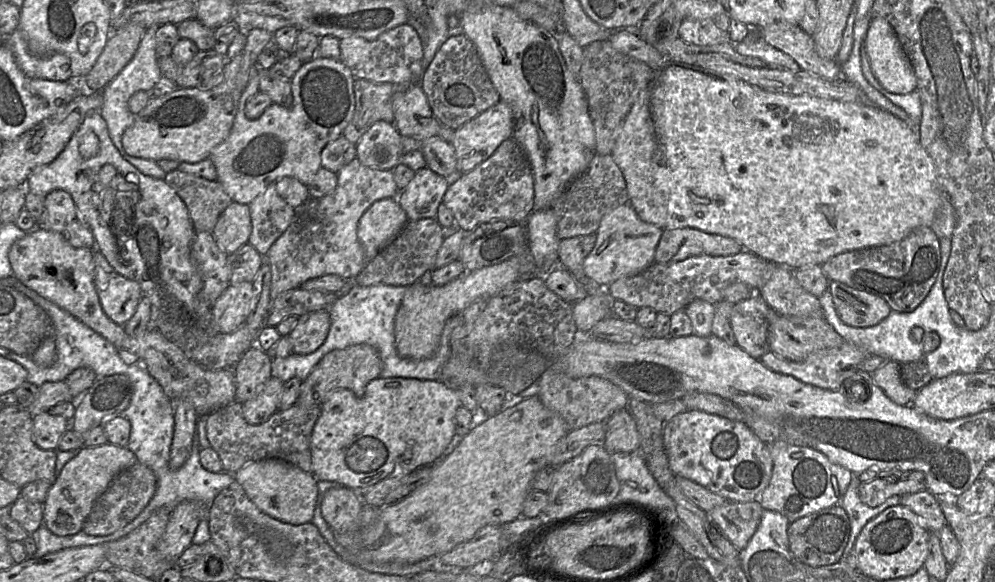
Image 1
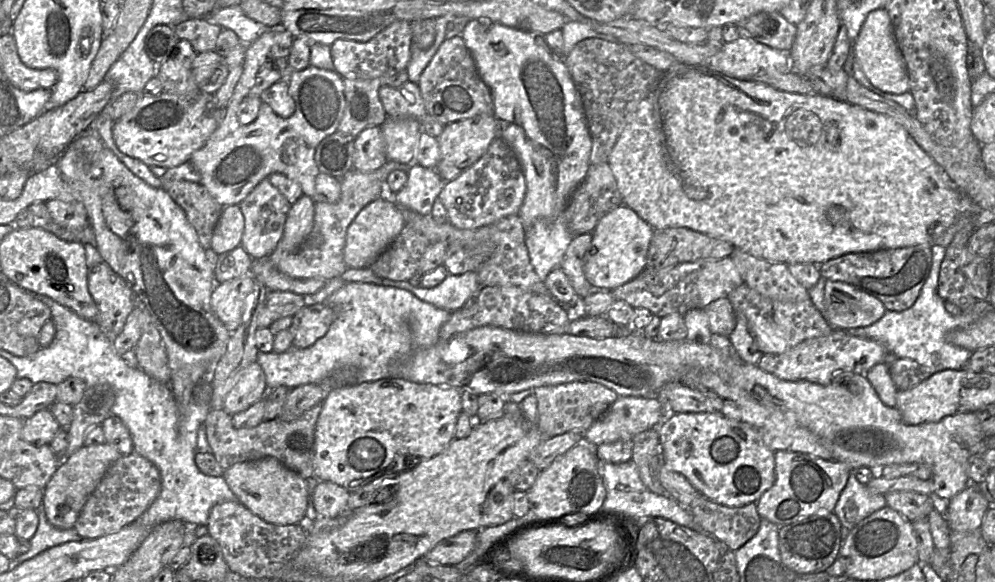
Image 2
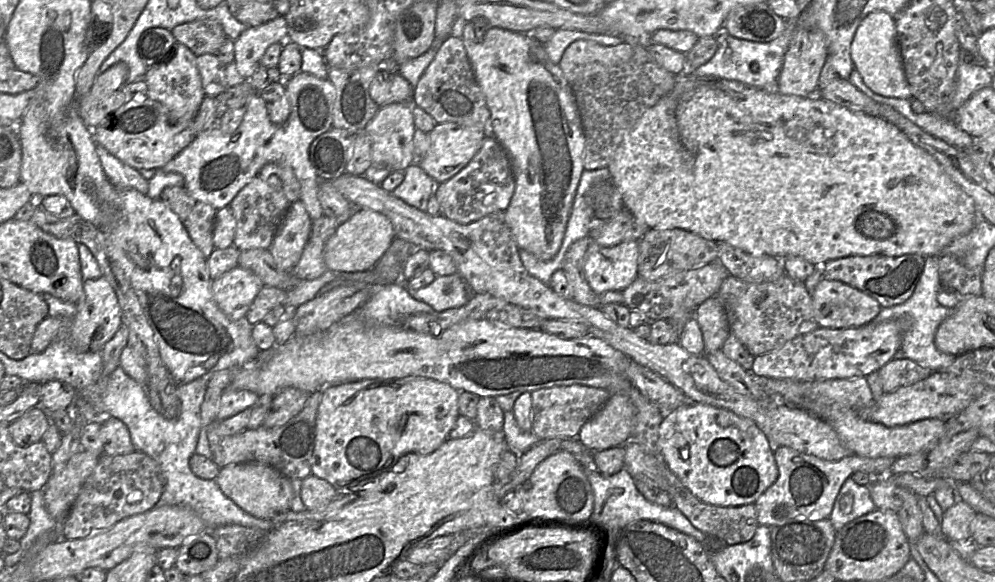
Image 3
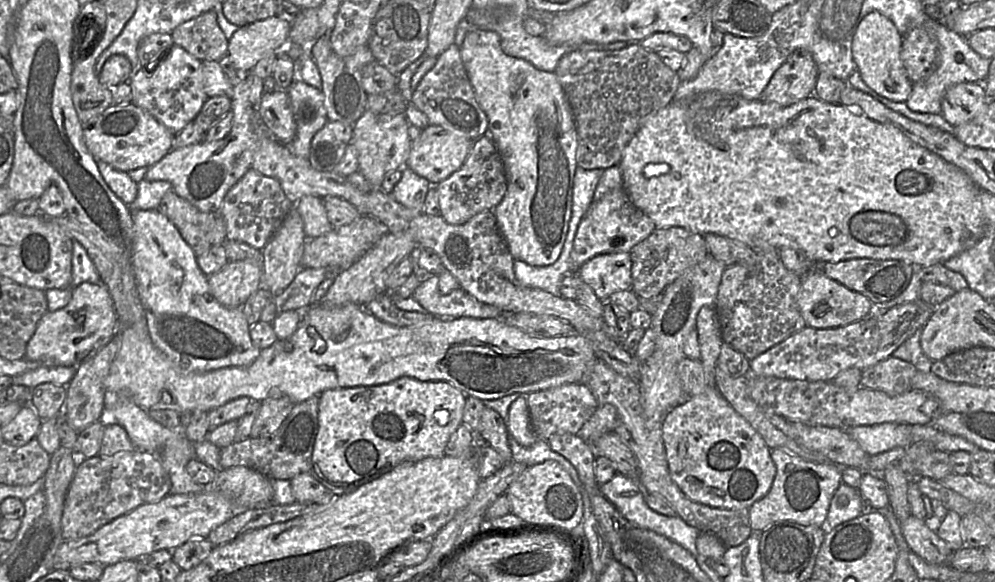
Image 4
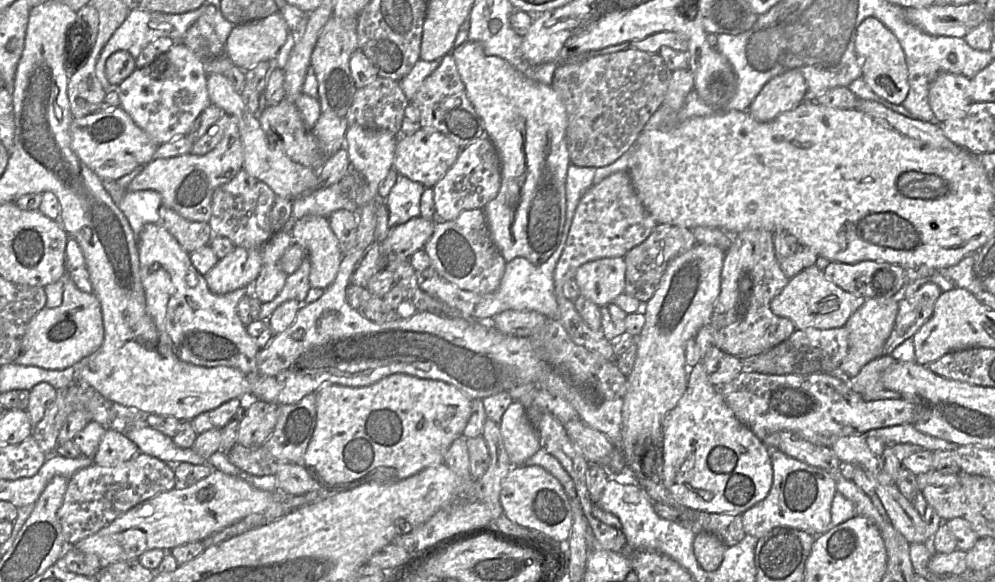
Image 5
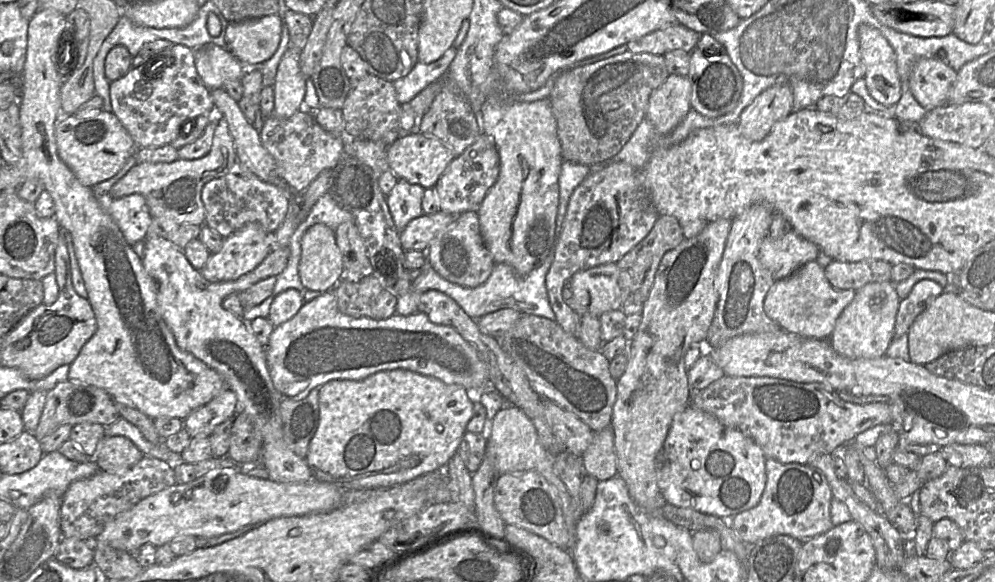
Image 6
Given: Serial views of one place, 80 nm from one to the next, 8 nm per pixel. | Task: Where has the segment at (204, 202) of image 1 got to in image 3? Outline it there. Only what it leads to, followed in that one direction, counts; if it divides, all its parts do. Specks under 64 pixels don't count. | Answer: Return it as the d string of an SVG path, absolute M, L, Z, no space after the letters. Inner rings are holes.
M184 185L165 188L160 199L178 215L193 243L207 258L215 248L213 230L217 209L194 198Z

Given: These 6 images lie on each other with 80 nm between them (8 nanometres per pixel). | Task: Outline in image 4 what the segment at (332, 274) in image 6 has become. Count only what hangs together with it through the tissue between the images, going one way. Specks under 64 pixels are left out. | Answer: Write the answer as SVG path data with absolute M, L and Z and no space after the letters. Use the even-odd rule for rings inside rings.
M303 196L296 208L304 222L304 232L307 239L317 238L333 229L324 207L323 198L318 196Z

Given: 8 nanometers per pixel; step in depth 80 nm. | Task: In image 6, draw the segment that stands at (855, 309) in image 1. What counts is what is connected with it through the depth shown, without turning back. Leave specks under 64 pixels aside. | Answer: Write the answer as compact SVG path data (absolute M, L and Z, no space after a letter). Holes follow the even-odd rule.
M810 261L785 279L775 281L764 299L765 314L782 330L800 336L827 339L843 310L852 302L854 290L837 290L828 282L823 267Z

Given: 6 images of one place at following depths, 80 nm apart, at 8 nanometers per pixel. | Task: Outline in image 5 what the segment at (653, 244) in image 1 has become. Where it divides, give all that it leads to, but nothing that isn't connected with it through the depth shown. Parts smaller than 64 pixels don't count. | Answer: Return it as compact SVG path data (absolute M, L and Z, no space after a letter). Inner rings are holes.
M624 257L601 258L580 266L574 279L580 296L601 308L624 292L625 274Z

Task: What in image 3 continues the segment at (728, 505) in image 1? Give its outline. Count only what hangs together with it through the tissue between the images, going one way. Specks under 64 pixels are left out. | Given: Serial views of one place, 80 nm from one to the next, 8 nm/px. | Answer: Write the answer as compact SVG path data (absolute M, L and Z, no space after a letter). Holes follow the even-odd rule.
M668 469L664 471L669 485L669 491L665 492L671 497L673 506L681 511L695 528L709 538L728 546L742 544L752 539L759 527L754 504L738 507L721 507L707 504L695 497L672 472Z

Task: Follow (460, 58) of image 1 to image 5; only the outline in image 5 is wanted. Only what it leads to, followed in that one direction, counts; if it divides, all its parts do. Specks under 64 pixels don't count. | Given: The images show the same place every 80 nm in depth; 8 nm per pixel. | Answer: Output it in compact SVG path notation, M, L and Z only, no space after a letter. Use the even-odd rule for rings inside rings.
M451 53L446 54L438 68L423 81L411 103L420 111L420 128L440 132L461 149L486 136L483 121L467 96L465 85Z

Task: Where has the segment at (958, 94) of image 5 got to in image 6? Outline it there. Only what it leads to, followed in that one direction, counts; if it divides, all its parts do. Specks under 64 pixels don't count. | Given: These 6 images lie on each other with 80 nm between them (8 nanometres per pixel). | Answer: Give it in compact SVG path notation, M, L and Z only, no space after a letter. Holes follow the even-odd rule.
M923 58L915 63L909 77L909 89L925 109L948 105L949 92L957 72L940 59Z

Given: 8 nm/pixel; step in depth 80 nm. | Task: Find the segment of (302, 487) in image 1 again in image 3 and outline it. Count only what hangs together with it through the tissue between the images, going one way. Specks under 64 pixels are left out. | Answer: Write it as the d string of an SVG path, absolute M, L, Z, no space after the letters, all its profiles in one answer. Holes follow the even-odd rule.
M259 463L230 464L220 469L215 478L222 492L250 515L271 520L279 513L290 510L295 494L295 484L274 467Z

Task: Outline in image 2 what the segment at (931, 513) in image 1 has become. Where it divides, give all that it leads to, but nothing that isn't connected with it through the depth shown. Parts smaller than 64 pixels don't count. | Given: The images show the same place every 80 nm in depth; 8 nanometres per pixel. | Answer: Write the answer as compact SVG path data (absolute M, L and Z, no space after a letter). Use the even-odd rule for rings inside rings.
M894 491L884 495L886 507L889 507L901 514L908 521L927 519L929 513L934 510L929 495Z

